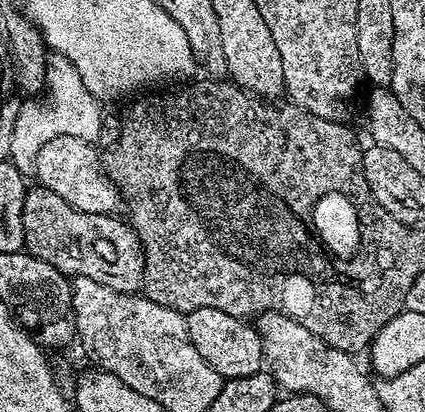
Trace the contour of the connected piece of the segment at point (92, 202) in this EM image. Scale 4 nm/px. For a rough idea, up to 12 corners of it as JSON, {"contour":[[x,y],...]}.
{"contour":[[58,136],[33,174],[84,213],[115,214],[120,196],[94,143]]}

